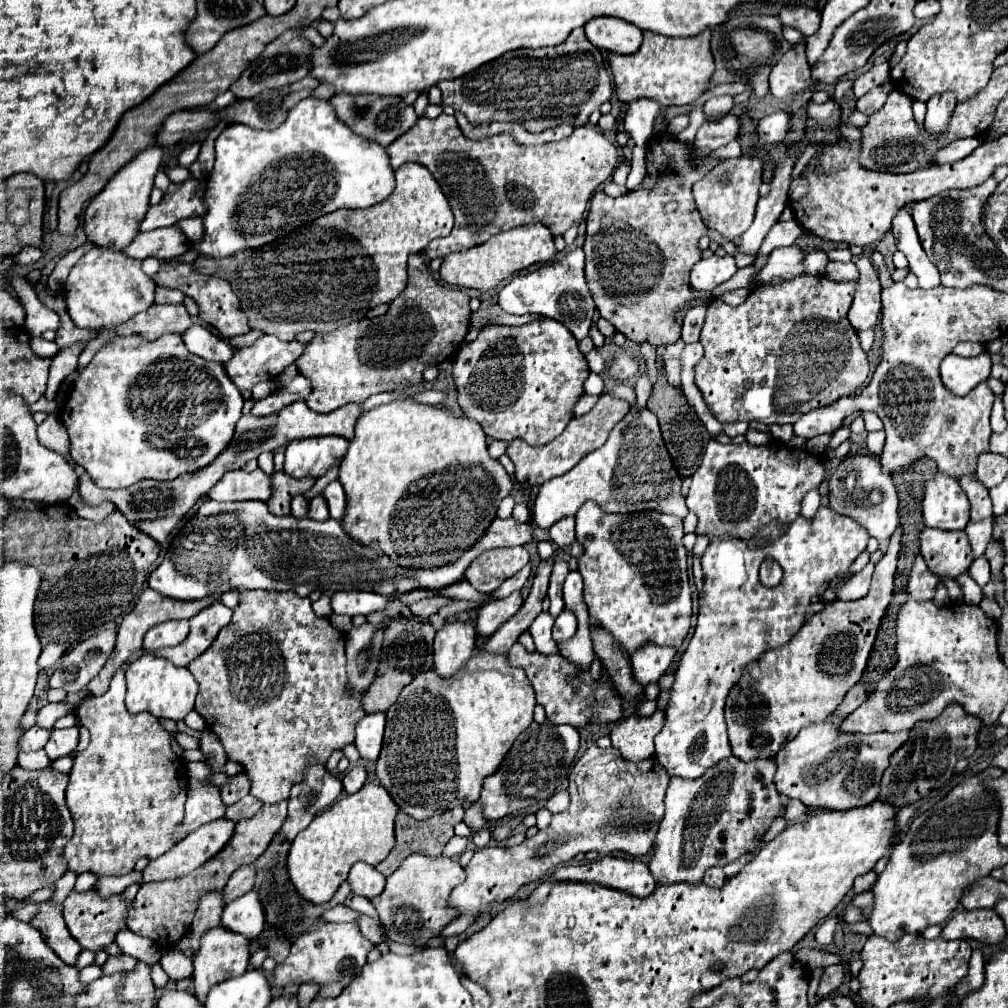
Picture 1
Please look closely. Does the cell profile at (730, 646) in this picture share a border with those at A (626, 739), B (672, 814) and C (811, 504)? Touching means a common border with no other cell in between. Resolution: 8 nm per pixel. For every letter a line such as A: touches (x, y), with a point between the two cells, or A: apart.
A: touches (657, 733)
B: touches (702, 773)
C: touches (813, 514)

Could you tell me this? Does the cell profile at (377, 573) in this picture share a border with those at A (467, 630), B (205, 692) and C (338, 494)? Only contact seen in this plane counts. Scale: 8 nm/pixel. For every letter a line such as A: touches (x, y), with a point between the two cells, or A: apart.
A: apart
B: touches (274, 590)
C: touches (334, 518)

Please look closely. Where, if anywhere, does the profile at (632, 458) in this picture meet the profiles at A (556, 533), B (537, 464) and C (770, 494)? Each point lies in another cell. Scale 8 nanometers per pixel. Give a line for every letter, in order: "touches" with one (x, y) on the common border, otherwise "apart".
A: touches (561, 518)
B: touches (590, 451)
C: touches (685, 504)

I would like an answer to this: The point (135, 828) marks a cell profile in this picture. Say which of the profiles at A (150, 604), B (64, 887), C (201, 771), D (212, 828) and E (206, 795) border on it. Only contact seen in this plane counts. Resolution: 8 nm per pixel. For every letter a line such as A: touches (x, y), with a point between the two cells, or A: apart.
A: touches (107, 688)
B: touches (74, 871)
C: touches (186, 772)
D: touches (163, 853)
E: touches (183, 814)

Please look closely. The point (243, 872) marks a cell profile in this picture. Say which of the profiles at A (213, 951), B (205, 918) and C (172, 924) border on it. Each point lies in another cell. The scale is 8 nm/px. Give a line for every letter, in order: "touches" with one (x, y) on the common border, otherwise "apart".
A: apart
B: touches (223, 897)
C: touches (234, 871)

